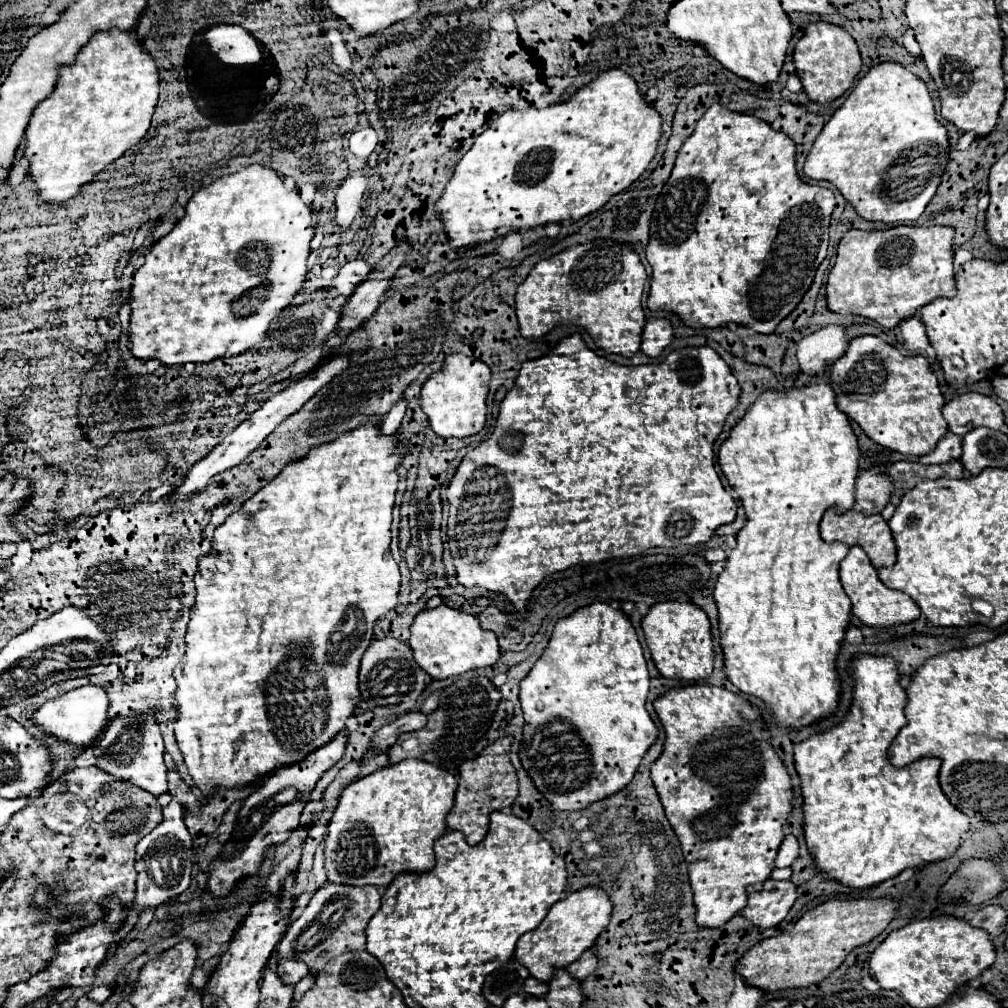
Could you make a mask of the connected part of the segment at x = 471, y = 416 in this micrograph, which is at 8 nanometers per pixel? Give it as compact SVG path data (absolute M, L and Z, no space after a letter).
M447 355L441 371L433 373L421 391L421 407L429 417L431 429L439 437L469 437L485 425L485 399L489 391L489 367L467 355Z

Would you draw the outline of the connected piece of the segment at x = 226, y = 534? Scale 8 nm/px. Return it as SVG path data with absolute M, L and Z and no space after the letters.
M369 417L367 423L343 435L337 435L329 443L315 445L309 449L305 457L287 463L273 481L269 481L263 489L259 489L249 501L241 505L237 513L231 513L227 521L215 529L213 543L211 543L215 555L199 557L199 571L195 577L197 601L191 609L191 619L189 619L187 637L185 637L187 653L173 671L173 677L177 679L175 705L179 711L177 727L175 727L177 743L185 757L189 775L205 795L211 795L213 787L217 785L237 787L237 785L253 783L255 779L265 777L283 765L297 763L307 753L311 753L311 749L317 749L319 745L327 743L327 739L331 739L333 733L339 733L339 729L345 729L345 721L349 719L349 715L353 715L359 703L357 675L359 675L361 657L373 639L375 621L387 611L395 609L397 605L401 575L389 551L389 543L391 543L393 501L399 485L399 473L395 467L403 461L405 451L407 451L407 441L401 441L399 433L385 435L381 431L377 417Z

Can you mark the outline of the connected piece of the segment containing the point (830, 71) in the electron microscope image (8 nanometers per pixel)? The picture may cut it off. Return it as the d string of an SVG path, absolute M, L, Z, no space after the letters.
M823 21L809 23L805 27L801 39L795 45L793 61L795 61L797 75L801 77L807 97L817 103L823 103L823 105L827 105L833 99L837 99L839 95L843 95L851 87L857 73L861 71L861 55L859 55L855 39L849 35L849 31L845 31L839 25L823 23Z

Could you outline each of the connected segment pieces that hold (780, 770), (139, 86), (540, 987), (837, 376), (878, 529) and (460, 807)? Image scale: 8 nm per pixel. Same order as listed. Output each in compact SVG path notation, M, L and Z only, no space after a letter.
M687 685L687 687L669 689L667 693L663 693L661 697L657 697L653 701L653 707L657 711L657 717L661 719L663 729L665 729L665 745L663 745L663 753L659 755L659 759L651 765L651 779L653 779L653 785L659 793L661 803L665 807L665 815L681 841L685 861L689 863L689 881L693 887L693 899L695 899L695 907L697 907L695 921L701 927L721 927L733 915L741 913L743 905L747 903L747 887L753 887L759 891L763 887L763 881L769 879L771 871L775 869L775 857L777 857L777 851L785 839L785 823L793 811L791 777L789 777L783 761L777 757L777 753L775 753L767 733L765 733L759 709L753 703L749 703L747 699L743 699L739 693L733 693L733 691L727 691L721 687L711 687L711 685Z
M105 31L91 37L81 49L73 65L61 67L61 81L55 91L43 99L27 125L23 157L29 159L29 175L37 187L37 197L43 203L65 203L79 195L85 183L91 183L107 165L119 159L127 149L137 145L149 129L153 109L159 97L159 73L155 61L139 45L133 31Z
M527 977L525 979L525 985L523 985L523 991L527 995L535 995L535 997L545 997L547 995L547 983L535 979L535 977Z
M877 335L851 339L845 355L831 365L831 383L837 393L837 407L887 449L925 455L949 429L941 411L945 399L927 359L923 355L903 355Z
M829 507L823 515L821 521L821 537L825 541L843 541L847 545L861 545L865 549L865 553L869 555L873 567L883 567L883 565L893 565L895 557L897 557L897 549L895 549L895 539L891 535L891 529L887 525L887 521L875 513L875 515L865 515L861 511L847 511L847 513L837 513L833 507Z
M503 737L497 739L493 745L485 747L481 751L481 755L477 755L475 759L467 759L461 767L459 767L459 787L457 787L457 795L455 795L455 805L451 809L451 813L447 815L447 827L449 829L459 829L467 843L475 845L479 843L489 829L489 815L497 809L505 809L509 805L513 805L513 801L517 799L519 793L519 781L517 781L517 773L509 761L509 747L511 747L511 739Z

